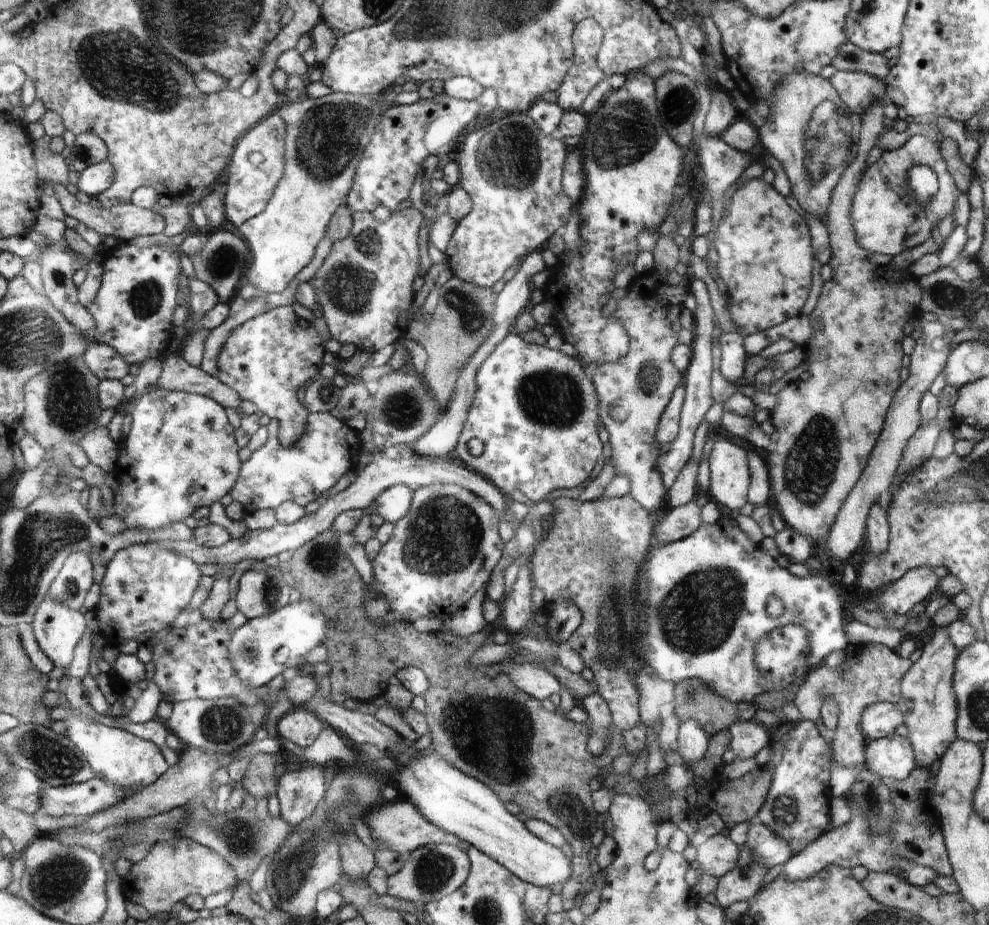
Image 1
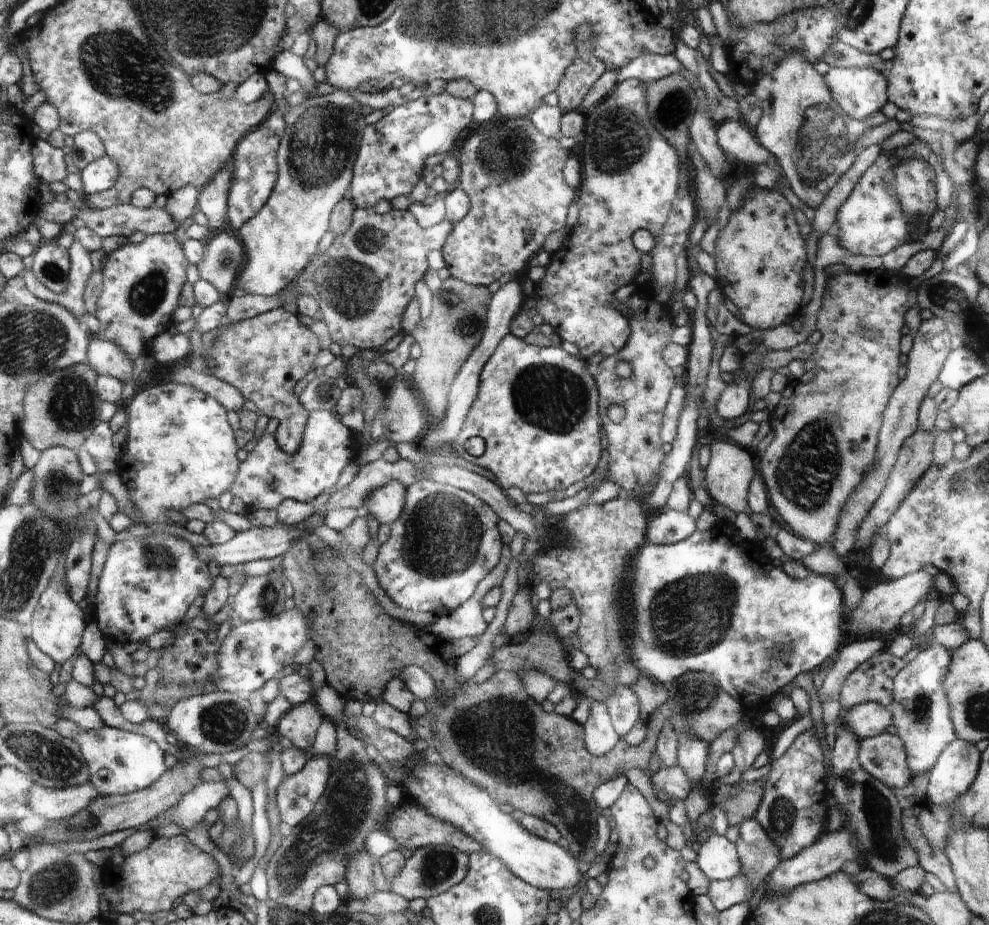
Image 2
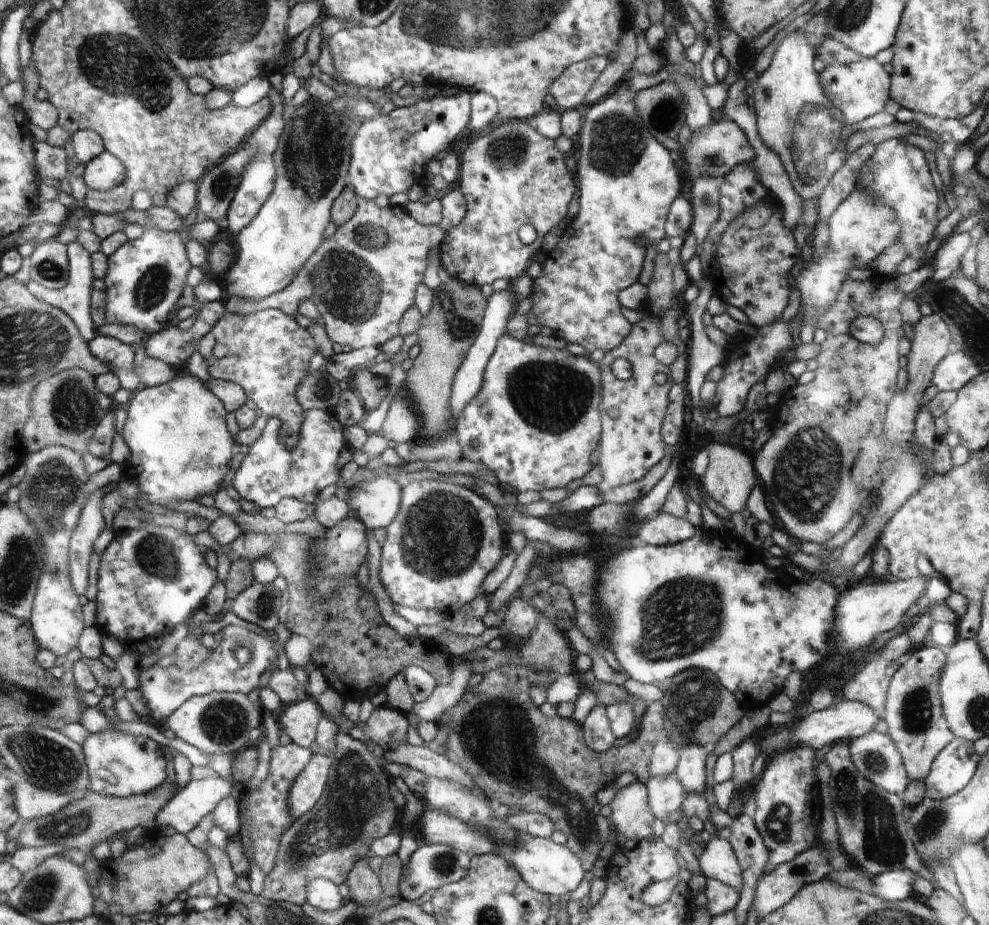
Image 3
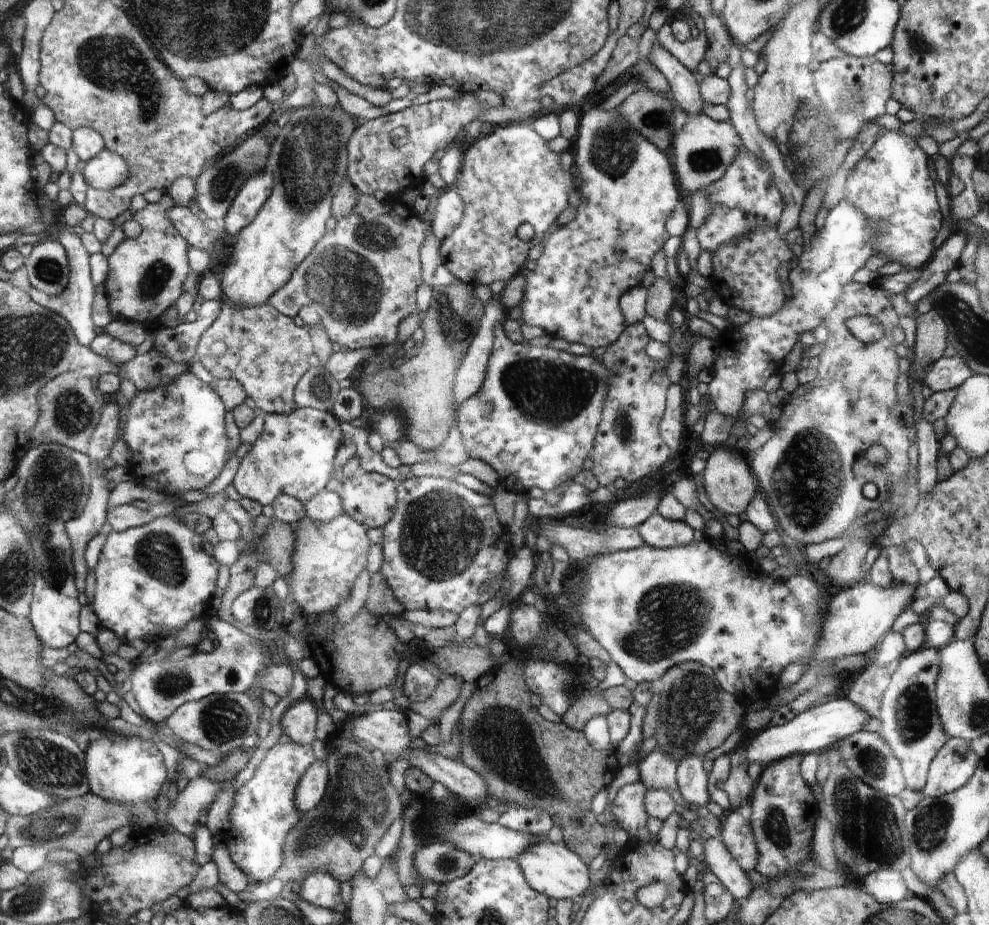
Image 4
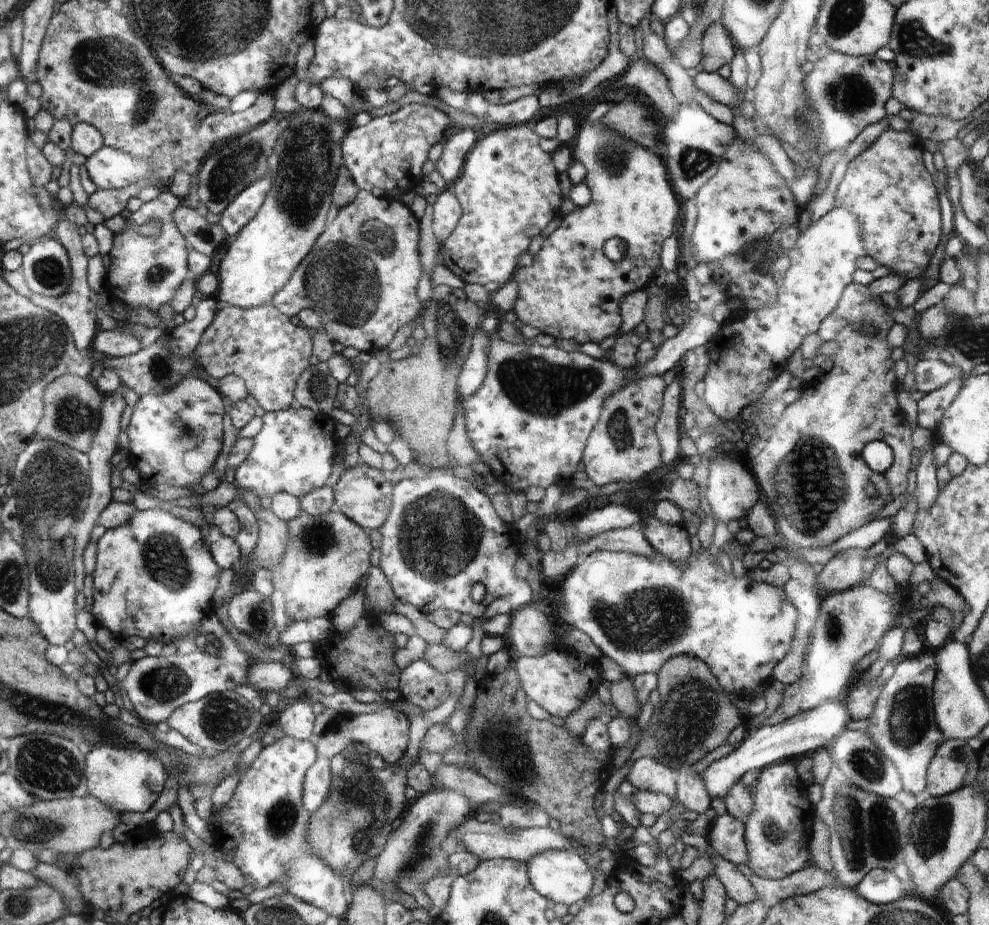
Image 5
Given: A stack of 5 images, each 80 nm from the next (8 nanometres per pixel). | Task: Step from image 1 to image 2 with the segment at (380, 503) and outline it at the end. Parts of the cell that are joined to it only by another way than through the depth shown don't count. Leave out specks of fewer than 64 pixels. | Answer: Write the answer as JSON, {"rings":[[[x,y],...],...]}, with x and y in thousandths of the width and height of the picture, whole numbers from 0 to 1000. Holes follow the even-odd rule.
{"rings":[[[402,520],[381,528],[372,537],[368,551],[380,560],[384,568],[396,568],[407,556],[412,543],[412,530]]]}

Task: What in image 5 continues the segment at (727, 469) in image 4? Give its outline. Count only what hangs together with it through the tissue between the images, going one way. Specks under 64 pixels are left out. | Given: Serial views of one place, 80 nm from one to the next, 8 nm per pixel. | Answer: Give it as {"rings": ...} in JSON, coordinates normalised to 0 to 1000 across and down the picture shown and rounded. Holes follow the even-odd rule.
{"rings":[[[729,485],[729,489],[723,493],[721,498],[716,503],[717,516],[716,525],[711,530],[713,538],[720,549],[721,560],[736,565],[738,562],[747,562],[754,560],[758,551],[766,545],[766,525],[762,521],[762,517],[754,510],[754,506],[750,502],[746,502],[744,497],[736,493],[736,486]]]}

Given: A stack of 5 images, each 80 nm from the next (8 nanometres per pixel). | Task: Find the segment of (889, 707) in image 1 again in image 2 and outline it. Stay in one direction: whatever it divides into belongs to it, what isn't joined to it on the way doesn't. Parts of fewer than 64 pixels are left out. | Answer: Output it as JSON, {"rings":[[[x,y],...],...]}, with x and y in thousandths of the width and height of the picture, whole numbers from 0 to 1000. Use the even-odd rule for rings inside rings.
{"rings":[[[877,759],[866,763],[861,770],[855,769],[853,784],[857,784],[870,798],[885,797],[896,791],[903,783],[903,772],[898,764],[887,759]]]}

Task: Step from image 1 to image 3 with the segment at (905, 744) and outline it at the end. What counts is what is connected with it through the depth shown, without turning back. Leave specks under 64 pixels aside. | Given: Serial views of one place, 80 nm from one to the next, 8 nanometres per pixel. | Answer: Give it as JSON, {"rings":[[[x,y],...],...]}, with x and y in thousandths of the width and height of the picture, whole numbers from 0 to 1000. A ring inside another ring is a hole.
{"rings":[[[882,789],[878,794],[860,799],[859,802],[861,802],[859,804],[861,819],[866,819],[866,830],[872,839],[876,839],[886,850],[892,850],[894,854],[900,854],[906,858],[916,854],[920,842],[913,827],[913,816],[910,815],[909,808],[901,795]]]}

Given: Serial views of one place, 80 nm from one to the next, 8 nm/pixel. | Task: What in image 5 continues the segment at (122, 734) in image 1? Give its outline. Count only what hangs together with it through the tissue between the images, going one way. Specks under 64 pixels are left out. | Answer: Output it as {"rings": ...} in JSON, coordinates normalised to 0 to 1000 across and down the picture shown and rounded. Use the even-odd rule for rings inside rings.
{"rings":[[[109,803],[95,805],[86,817],[89,828],[89,858],[100,863],[110,875],[124,878],[148,878],[166,854],[168,835],[164,823],[151,811],[119,810]]]}

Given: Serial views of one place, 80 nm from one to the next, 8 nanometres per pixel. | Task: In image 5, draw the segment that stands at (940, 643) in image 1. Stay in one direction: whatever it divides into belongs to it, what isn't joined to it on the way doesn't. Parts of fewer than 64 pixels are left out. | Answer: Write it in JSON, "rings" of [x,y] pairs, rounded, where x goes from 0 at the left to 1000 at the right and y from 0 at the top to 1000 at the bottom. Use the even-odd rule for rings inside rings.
{"rings":[[[928,707],[924,711],[912,714],[905,722],[903,731],[894,739],[881,772],[879,787],[886,806],[893,812],[913,842],[913,854],[928,859],[937,850],[937,831],[944,822],[949,806],[957,800],[953,790],[945,779],[944,744],[948,726],[948,716],[942,707]]]}

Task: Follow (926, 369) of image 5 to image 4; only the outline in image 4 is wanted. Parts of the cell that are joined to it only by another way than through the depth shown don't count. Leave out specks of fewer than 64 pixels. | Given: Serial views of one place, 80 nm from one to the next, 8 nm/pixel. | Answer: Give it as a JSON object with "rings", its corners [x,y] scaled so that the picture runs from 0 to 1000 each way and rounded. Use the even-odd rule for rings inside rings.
{"rings":[[[969,384],[950,386],[938,400],[932,415],[943,424],[969,421],[981,410],[984,400]]]}

